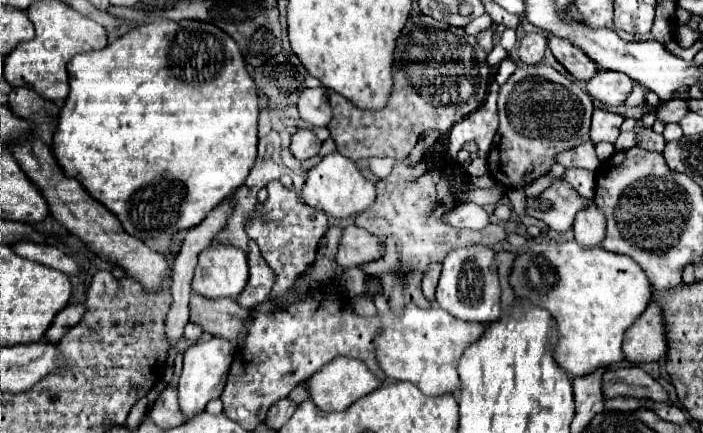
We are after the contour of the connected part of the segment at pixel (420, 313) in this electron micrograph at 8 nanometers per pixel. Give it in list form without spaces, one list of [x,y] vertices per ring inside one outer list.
[[[382,295],[376,297],[376,309],[378,317],[384,321],[384,333],[376,337],[376,357],[386,377],[416,383],[424,395],[456,395],[462,387],[458,377],[458,359],[484,335],[484,323],[456,319],[440,307],[420,309],[416,305],[406,305],[400,315],[394,315]]]

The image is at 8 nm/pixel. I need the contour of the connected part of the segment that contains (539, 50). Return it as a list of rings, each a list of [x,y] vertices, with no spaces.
[[[526,33],[520,39],[518,57],[524,65],[536,65],[542,61],[546,47],[548,47],[548,39],[542,33]]]

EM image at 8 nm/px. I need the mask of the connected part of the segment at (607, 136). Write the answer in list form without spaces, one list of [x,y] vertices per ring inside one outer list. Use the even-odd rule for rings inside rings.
[[[594,109],[592,115],[592,129],[590,129],[590,139],[592,143],[600,143],[600,141],[608,141],[614,143],[620,135],[620,125],[622,125],[624,117],[618,113],[610,113],[606,109]]]

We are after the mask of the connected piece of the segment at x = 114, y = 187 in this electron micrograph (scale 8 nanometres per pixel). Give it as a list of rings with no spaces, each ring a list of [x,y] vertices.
[[[168,19],[138,25],[130,29],[126,35],[118,37],[108,47],[104,47],[104,51],[90,51],[76,55],[68,63],[68,77],[70,77],[70,95],[60,111],[58,127],[52,137],[54,157],[62,167],[62,171],[66,173],[66,177],[80,181],[80,185],[86,189],[86,193],[90,193],[90,197],[94,197],[98,203],[102,203],[110,213],[114,213],[120,219],[126,233],[132,233],[142,241],[160,241],[172,237],[178,231],[192,229],[200,221],[204,221],[210,209],[228,199],[248,177],[256,159],[256,145],[258,145],[258,131],[256,131],[260,111],[258,89],[246,71],[236,41],[232,41],[232,37],[228,37],[222,29],[216,29],[216,25],[208,25],[202,21],[168,21]]]

